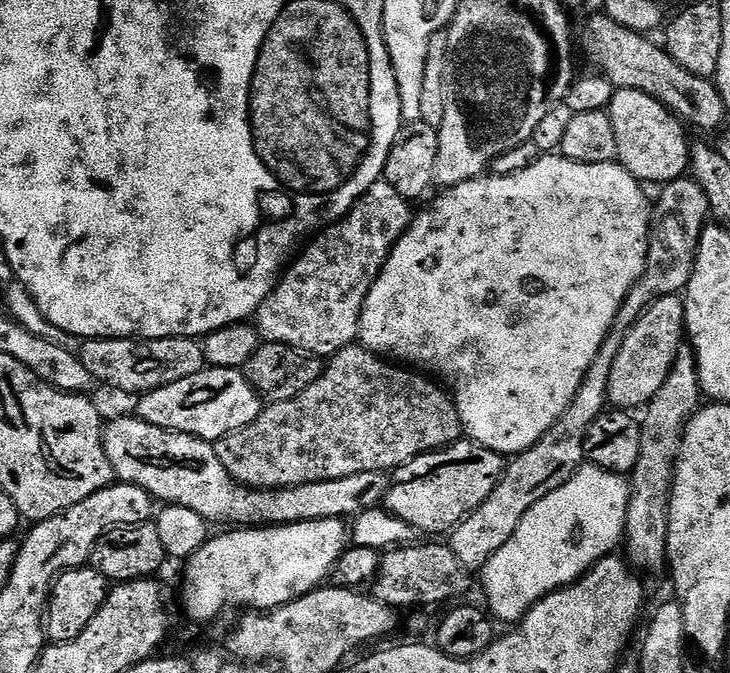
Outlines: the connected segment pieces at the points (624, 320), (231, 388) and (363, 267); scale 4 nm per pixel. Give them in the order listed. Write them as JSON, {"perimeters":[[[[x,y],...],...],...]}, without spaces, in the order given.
{"perimeters":[[[[695,178],[669,180],[661,188],[664,189],[657,200],[655,197],[654,215],[650,220],[648,261],[644,273],[638,278],[630,294],[626,294],[614,318],[614,326],[606,334],[598,354],[594,354],[594,362],[590,362],[590,370],[586,370],[586,378],[578,394],[574,394],[574,402],[570,402],[562,418],[558,418],[558,422],[550,426],[550,430],[538,443],[524,452],[515,453],[507,461],[504,474],[490,496],[451,529],[450,547],[456,551],[465,567],[472,570],[483,569],[488,559],[499,548],[506,546],[506,542],[510,542],[524,515],[543,496],[553,492],[558,485],[564,484],[575,472],[580,471],[586,460],[587,436],[591,424],[609,407],[610,374],[614,370],[614,358],[618,358],[618,350],[622,350],[626,334],[630,334],[634,322],[638,322],[638,318],[642,318],[645,310],[658,298],[680,294],[687,289],[696,265],[700,239],[710,220],[708,199]]],[[[205,366],[198,374],[178,378],[164,384],[153,392],[143,393],[139,397],[139,415],[143,419],[159,422],[169,428],[182,432],[191,432],[193,436],[202,436],[213,442],[227,438],[242,426],[254,422],[264,411],[265,401],[260,401],[261,393],[255,383],[243,371],[237,368],[218,368]]],[[[388,179],[369,186],[346,215],[329,223],[313,244],[287,265],[272,293],[254,313],[259,331],[269,341],[305,348],[325,358],[353,343],[360,335],[362,310],[372,283],[388,261],[392,245],[412,223],[412,205],[413,201]]]]}

